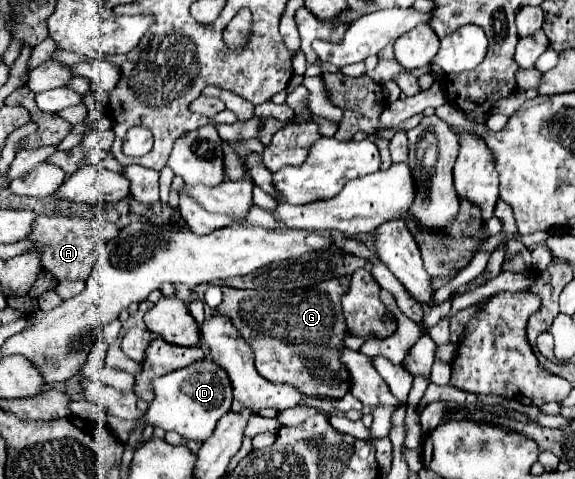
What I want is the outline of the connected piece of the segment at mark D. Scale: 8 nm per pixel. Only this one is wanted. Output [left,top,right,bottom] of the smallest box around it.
[141,358,233,440]

